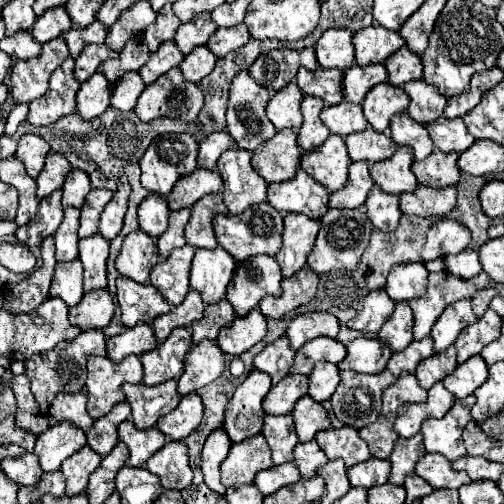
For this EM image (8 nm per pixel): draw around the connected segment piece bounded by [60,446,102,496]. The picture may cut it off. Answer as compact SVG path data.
M82 446L76 454L72 454L68 460L62 462L62 472L66 476L66 496L82 494L88 486L90 474L98 468L102 462L102 456L92 452L92 448Z

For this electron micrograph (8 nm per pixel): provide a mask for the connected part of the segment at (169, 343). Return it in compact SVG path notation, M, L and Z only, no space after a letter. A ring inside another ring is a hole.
M174 328L166 342L158 344L158 348L142 354L144 364L144 384L156 386L166 380L178 380L184 370L184 356L192 346L190 328Z

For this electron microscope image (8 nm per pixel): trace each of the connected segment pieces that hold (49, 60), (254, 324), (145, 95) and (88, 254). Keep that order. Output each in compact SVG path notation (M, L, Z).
M62 38L42 44L42 54L30 60L18 60L10 72L10 96L14 104L30 104L48 90L50 74L68 58L68 46Z
M254 308L242 318L236 318L230 326L218 334L218 346L232 356L240 356L266 336L266 316Z
M172 68L172 72L162 74L152 86L146 86L138 98L134 112L144 122L160 116L190 122L196 120L202 104L202 90L194 82L186 82L178 68Z
M96 234L80 240L78 248L80 248L80 260L84 264L84 292L106 288L108 286L106 260L110 252L110 242L104 236Z

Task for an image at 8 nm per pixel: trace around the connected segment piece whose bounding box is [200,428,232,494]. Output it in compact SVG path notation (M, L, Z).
M216 428L208 436L208 440L202 448L200 468L204 472L204 482L208 484L210 490L214 490L218 494L226 492L224 484L220 482L220 464L226 460L228 452L230 452L230 446L232 446L232 442L228 440L228 434L224 432L224 428Z

